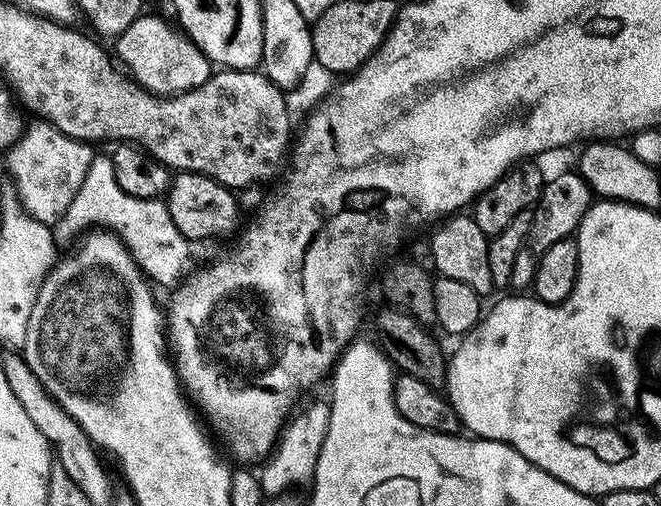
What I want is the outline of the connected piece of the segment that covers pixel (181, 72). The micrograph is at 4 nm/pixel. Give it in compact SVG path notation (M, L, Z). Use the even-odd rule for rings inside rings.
M145 14L123 34L124 60L129 68L127 71L131 79L154 96L182 96L206 86L206 82L210 82L214 75L212 61L202 50L198 50L198 46L187 35L177 32L166 21Z

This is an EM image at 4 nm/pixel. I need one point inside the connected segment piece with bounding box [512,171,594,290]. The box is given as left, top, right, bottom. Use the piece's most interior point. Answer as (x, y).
(566, 200)

